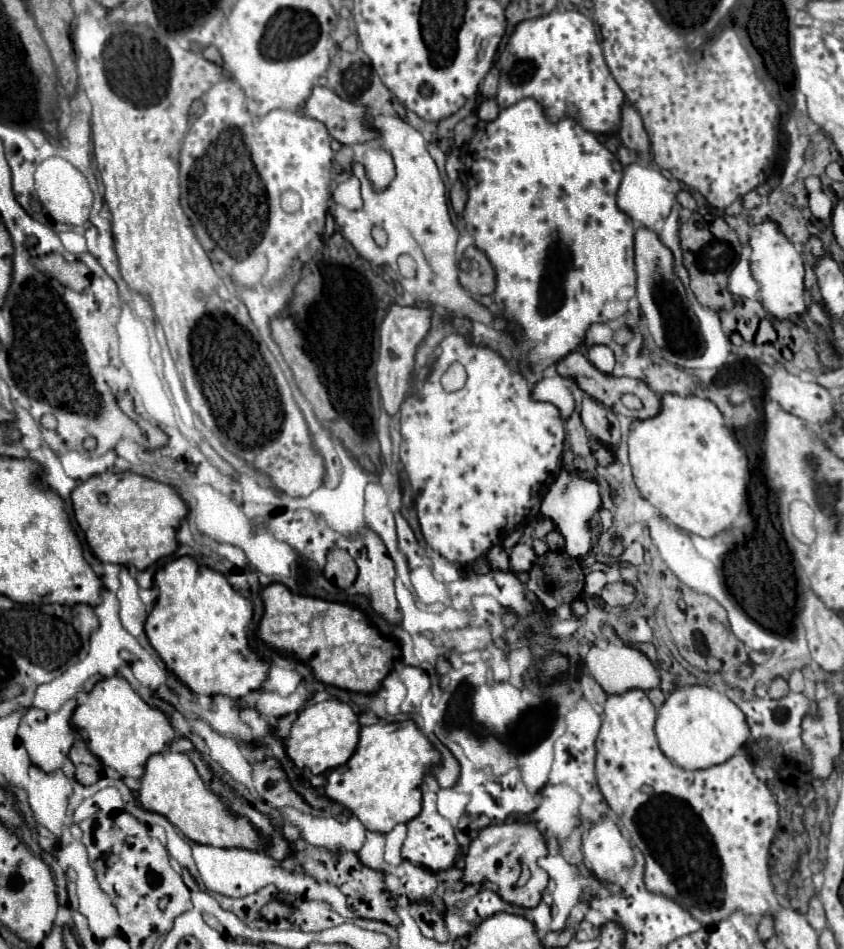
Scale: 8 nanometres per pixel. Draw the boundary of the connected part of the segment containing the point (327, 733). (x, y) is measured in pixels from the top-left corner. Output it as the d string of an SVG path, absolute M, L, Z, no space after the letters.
M325 700L313 706L307 706L291 728L291 736L287 740L287 754L299 766L309 766L313 774L323 774L327 768L343 766L347 758L355 752L355 742L359 742L359 716L353 708L339 700Z

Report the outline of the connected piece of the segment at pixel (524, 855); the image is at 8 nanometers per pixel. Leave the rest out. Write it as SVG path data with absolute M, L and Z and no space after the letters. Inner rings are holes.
M503 822L503 824L491 824L479 832L479 836L471 842L467 856L465 856L465 874L463 882L483 882L485 878L493 884L497 884L499 894L505 902L523 906L523 908L535 908L543 892L547 890L549 884L549 874L537 864L539 858L545 858L547 852L547 842L543 834L539 832L535 822ZM521 864L525 864L531 870L531 878L527 880L525 886L517 888L517 878Z

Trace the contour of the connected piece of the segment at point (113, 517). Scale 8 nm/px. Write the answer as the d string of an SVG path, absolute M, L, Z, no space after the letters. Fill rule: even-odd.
M103 472L81 482L73 494L75 518L101 562L135 564L145 570L177 552L177 530L189 514L187 504L169 484L135 472Z

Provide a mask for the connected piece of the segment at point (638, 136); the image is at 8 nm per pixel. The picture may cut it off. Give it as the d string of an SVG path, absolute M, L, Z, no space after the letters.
M625 102L621 108L621 130L619 130L623 146L635 150L639 156L649 158L649 136L643 128L639 112Z

